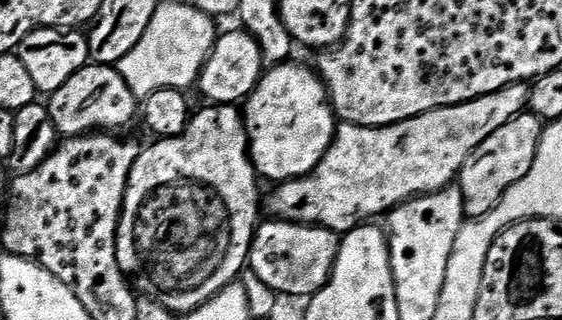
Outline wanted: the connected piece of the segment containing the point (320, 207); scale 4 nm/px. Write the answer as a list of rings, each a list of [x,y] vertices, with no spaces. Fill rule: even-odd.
[[[526,83],[510,84],[493,94],[485,94],[481,98],[473,98],[457,106],[429,110],[417,118],[409,118],[388,128],[366,128],[340,123],[336,127],[335,139],[331,141],[329,150],[325,150],[321,162],[317,162],[317,166],[308,176],[298,176],[276,183],[272,187],[275,189],[268,196],[266,193],[266,215],[289,223],[328,228],[329,231],[342,234],[353,230],[359,224],[379,218],[375,216],[382,217],[390,213],[392,208],[404,204],[413,196],[428,196],[443,188],[452,187],[473,150],[477,150],[477,146],[481,146],[481,142],[489,138],[489,134],[501,130],[505,122],[528,111],[530,93],[530,87]]]

